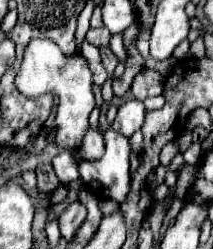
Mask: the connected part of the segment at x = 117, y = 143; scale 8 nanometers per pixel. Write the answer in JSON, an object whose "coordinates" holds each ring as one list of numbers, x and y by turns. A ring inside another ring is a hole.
{"coordinates":[[112,128,104,134,106,152,96,162,82,162,82,182,102,200,126,202,130,194,130,140]]}

